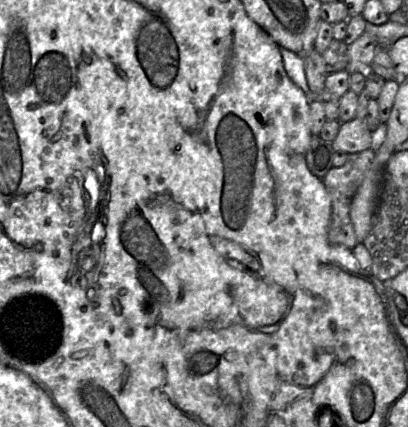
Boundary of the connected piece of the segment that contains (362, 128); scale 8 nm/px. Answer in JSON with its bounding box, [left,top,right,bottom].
[331,118,372,154]

